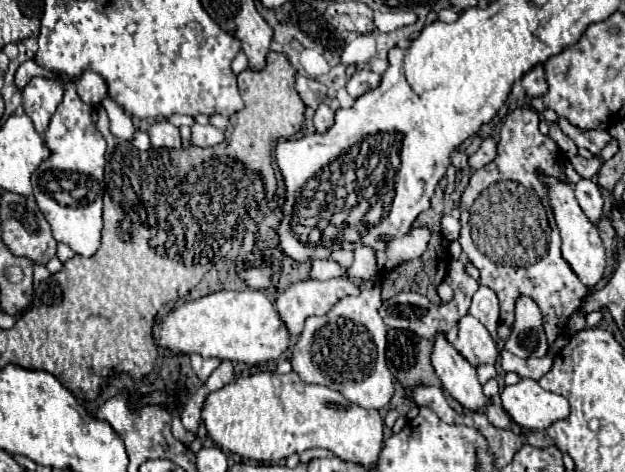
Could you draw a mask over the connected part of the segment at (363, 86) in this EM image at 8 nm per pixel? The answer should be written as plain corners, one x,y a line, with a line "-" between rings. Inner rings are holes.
358,69
346,83
346,89
350,93
350,97
360,97
364,95
366,91
370,89
376,89
380,85
380,75
378,73
372,73
372,71
366,71
366,69

